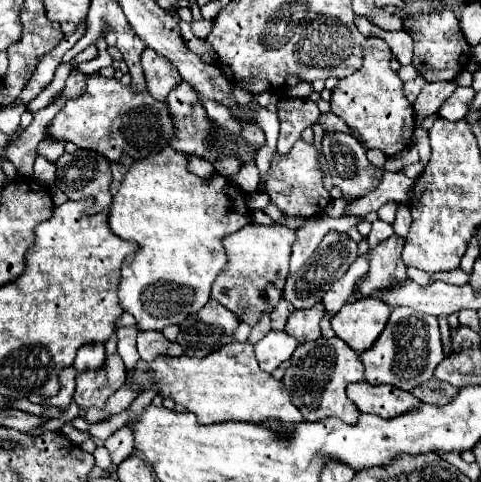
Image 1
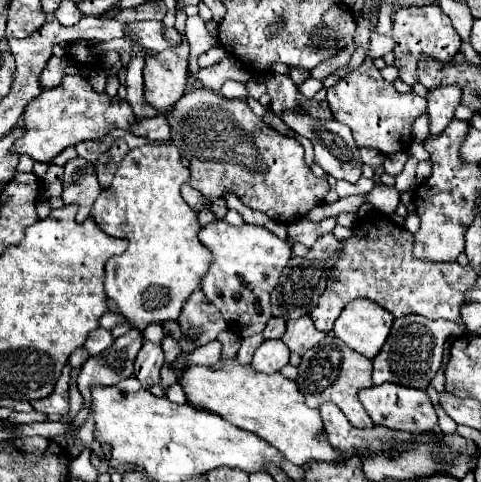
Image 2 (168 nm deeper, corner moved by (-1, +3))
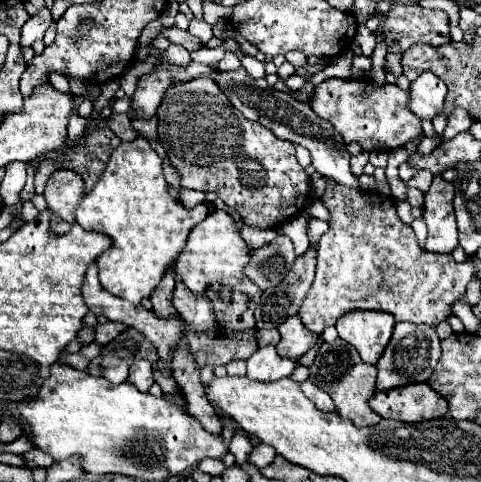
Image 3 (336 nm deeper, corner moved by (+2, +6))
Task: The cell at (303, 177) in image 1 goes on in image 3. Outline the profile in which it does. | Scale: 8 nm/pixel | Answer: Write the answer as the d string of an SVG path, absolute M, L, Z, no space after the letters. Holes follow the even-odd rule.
M197 77L185 83L173 83L157 109L159 141L167 149L171 165L181 175L181 187L197 191L213 191L217 197L239 213L245 225L257 229L277 229L289 217L301 213L309 201L309 175L295 159L295 145L277 139L261 123L245 119L221 93L211 77Z

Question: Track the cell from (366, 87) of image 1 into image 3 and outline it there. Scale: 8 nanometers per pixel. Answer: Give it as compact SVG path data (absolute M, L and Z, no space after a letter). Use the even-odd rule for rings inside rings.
M327 79L315 87L311 97L311 109L325 121L329 121L337 133L341 133L345 143L359 143L365 151L373 149L399 149L407 141L421 135L421 119L413 115L407 107L409 93L399 89L397 85L385 83L383 87L375 87L363 81L349 79Z

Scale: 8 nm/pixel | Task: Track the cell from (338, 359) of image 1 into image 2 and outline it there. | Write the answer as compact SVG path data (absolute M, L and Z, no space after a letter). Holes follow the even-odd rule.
M332 336L328 346L314 346L302 356L298 366L298 376L294 382L298 384L310 408L320 408L322 404L332 402L344 412L348 422L354 424L356 428L372 428L374 422L372 420L368 422L368 414L358 400L358 390L372 386L370 376L372 376L372 362L360 352L348 348L336 336Z

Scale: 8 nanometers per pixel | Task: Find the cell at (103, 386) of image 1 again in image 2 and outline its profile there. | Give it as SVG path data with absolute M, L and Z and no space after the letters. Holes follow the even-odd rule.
M132 328L128 334L116 338L108 350L86 360L78 376L78 390L86 404L92 402L92 386L114 386L134 374L134 358L142 346L142 340L142 334Z

